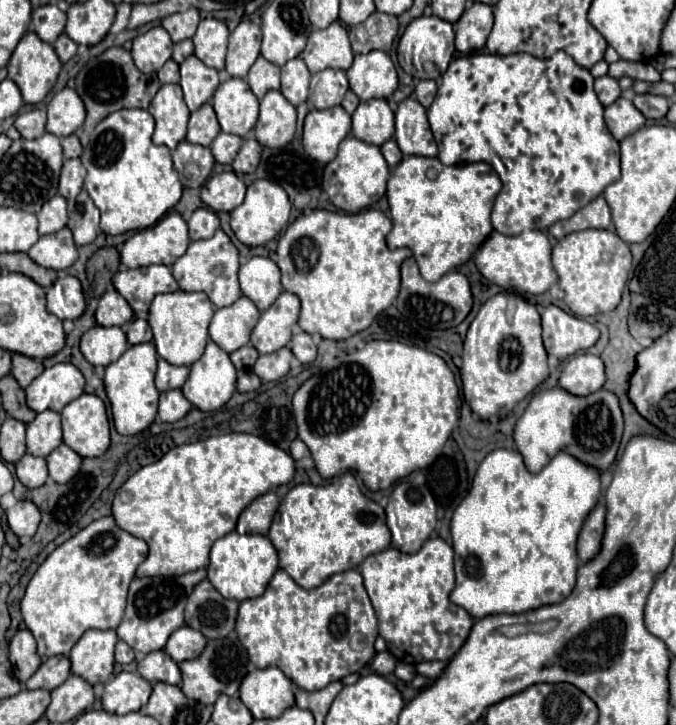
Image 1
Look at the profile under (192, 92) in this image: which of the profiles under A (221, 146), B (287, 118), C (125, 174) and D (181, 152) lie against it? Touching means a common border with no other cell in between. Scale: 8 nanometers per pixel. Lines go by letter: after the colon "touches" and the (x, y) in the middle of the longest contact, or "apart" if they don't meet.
A: apart
B: apart
C: apart
D: apart

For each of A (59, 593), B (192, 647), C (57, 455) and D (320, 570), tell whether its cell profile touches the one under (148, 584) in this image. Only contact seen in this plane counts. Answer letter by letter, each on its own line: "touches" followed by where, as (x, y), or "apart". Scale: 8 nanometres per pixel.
A: touches (126, 603)
B: touches (171, 634)
C: apart
D: apart

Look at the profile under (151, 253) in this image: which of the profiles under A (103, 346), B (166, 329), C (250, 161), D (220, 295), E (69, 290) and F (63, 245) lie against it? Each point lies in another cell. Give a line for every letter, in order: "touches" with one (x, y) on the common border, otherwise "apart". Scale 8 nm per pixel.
A: apart
B: apart
C: apart
D: touches (182, 254)
E: apart
F: apart

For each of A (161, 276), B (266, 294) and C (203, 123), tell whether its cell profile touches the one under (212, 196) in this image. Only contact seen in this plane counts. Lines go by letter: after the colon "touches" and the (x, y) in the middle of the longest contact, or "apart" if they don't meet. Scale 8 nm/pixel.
A: apart
B: apart
C: apart

